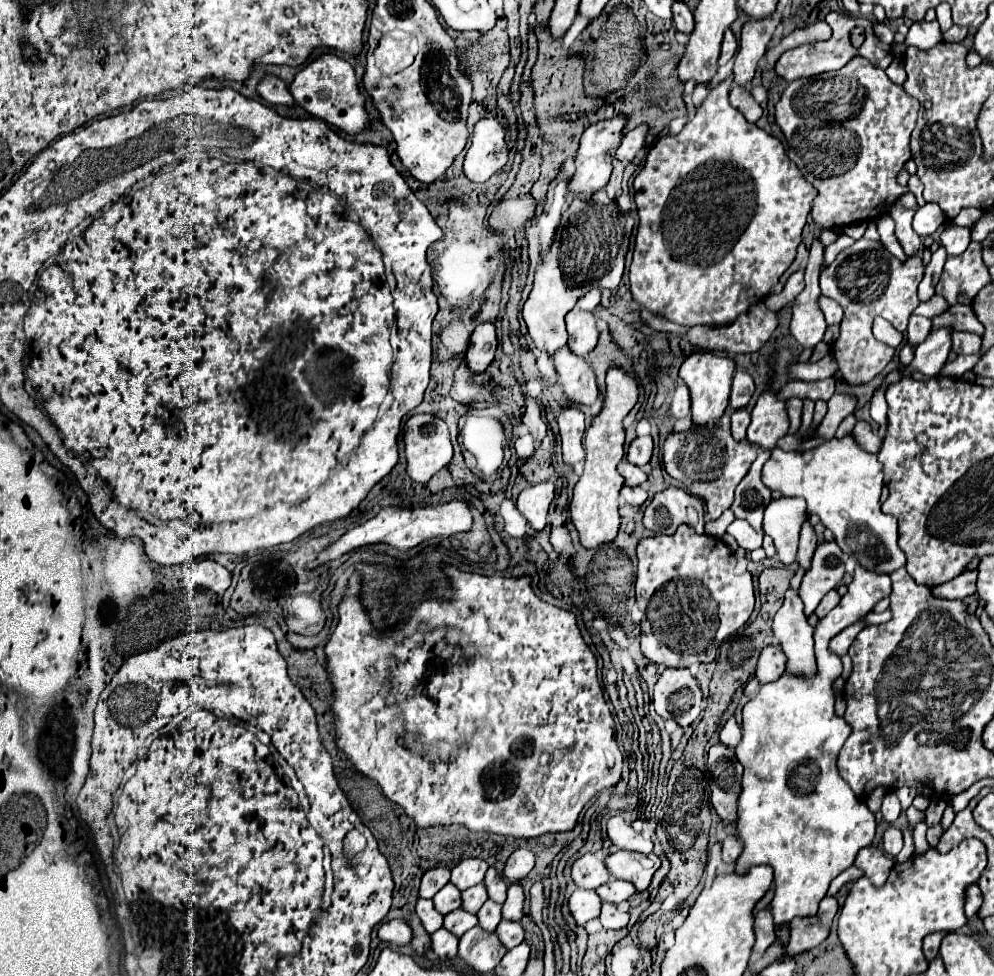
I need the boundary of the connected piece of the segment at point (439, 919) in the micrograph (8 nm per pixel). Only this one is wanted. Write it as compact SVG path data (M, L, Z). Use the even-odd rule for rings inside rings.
M419 898L417 906L415 906L415 912L417 912L417 916L419 916L427 934L433 934L435 930L439 930L443 926L443 916L433 908L433 900Z

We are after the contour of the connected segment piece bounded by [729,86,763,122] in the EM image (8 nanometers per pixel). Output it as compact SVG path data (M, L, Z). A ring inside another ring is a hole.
M733 86L731 88L729 102L731 102L733 108L737 108L747 118L747 122L757 122L761 118L761 114L763 114L761 106L753 100L753 96L743 86Z

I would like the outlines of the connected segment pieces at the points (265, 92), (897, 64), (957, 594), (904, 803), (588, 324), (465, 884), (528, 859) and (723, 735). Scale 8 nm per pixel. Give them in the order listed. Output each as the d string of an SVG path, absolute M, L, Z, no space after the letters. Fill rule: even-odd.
M265 74L263 80L259 80L257 92L269 104L293 104L293 96L289 94L287 84L273 74Z
M895 58L885 72L887 72L889 80L895 82L895 84L903 84L905 78L907 78L907 74L905 74L905 70L903 70L903 60L901 60L901 58Z
M977 570L973 572L963 572L957 578L953 578L951 582L939 584L931 588L931 594L935 594L935 598L945 598L945 600L961 600L969 594L975 594L975 580L977 580Z
M901 788L901 790L897 790L895 794L897 794L899 802L901 802L901 810L905 812L905 810L911 806L913 798L915 798L915 790L913 790L913 788Z
M573 308L565 318L565 326L569 334L567 346L571 346L571 352L579 356L587 356L595 348L599 338L599 330L595 326L593 314Z
M467 858L463 862L459 862L453 870L451 870L451 878L449 882L453 886L457 886L459 890L467 890L475 884L483 882L483 876L487 872L487 862L479 860L479 858Z
M519 848L507 858L505 868L503 868L503 876L509 882L519 882L531 872L533 866L535 866L535 854L527 848Z
M729 716L727 722L721 726L719 738L721 738L721 742L727 744L727 746L735 746L735 744L741 740L741 728L737 726L737 722L735 722L733 716Z

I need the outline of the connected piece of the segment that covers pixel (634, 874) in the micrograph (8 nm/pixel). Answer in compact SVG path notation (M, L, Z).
M617 850L605 858L605 866L613 874L613 878L627 880L639 892L643 892L643 890L647 890L655 870L661 866L661 860L653 852L639 854L639 852Z

